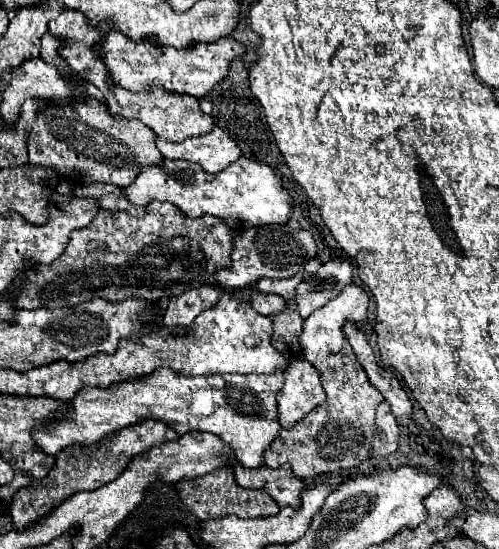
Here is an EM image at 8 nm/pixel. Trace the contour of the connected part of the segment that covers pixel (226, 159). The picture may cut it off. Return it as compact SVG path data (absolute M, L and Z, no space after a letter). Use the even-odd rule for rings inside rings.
M218 126L204 136L188 138L178 144L156 138L156 146L164 158L196 162L210 174L228 168L234 160L240 160L244 156L238 142L224 128Z

